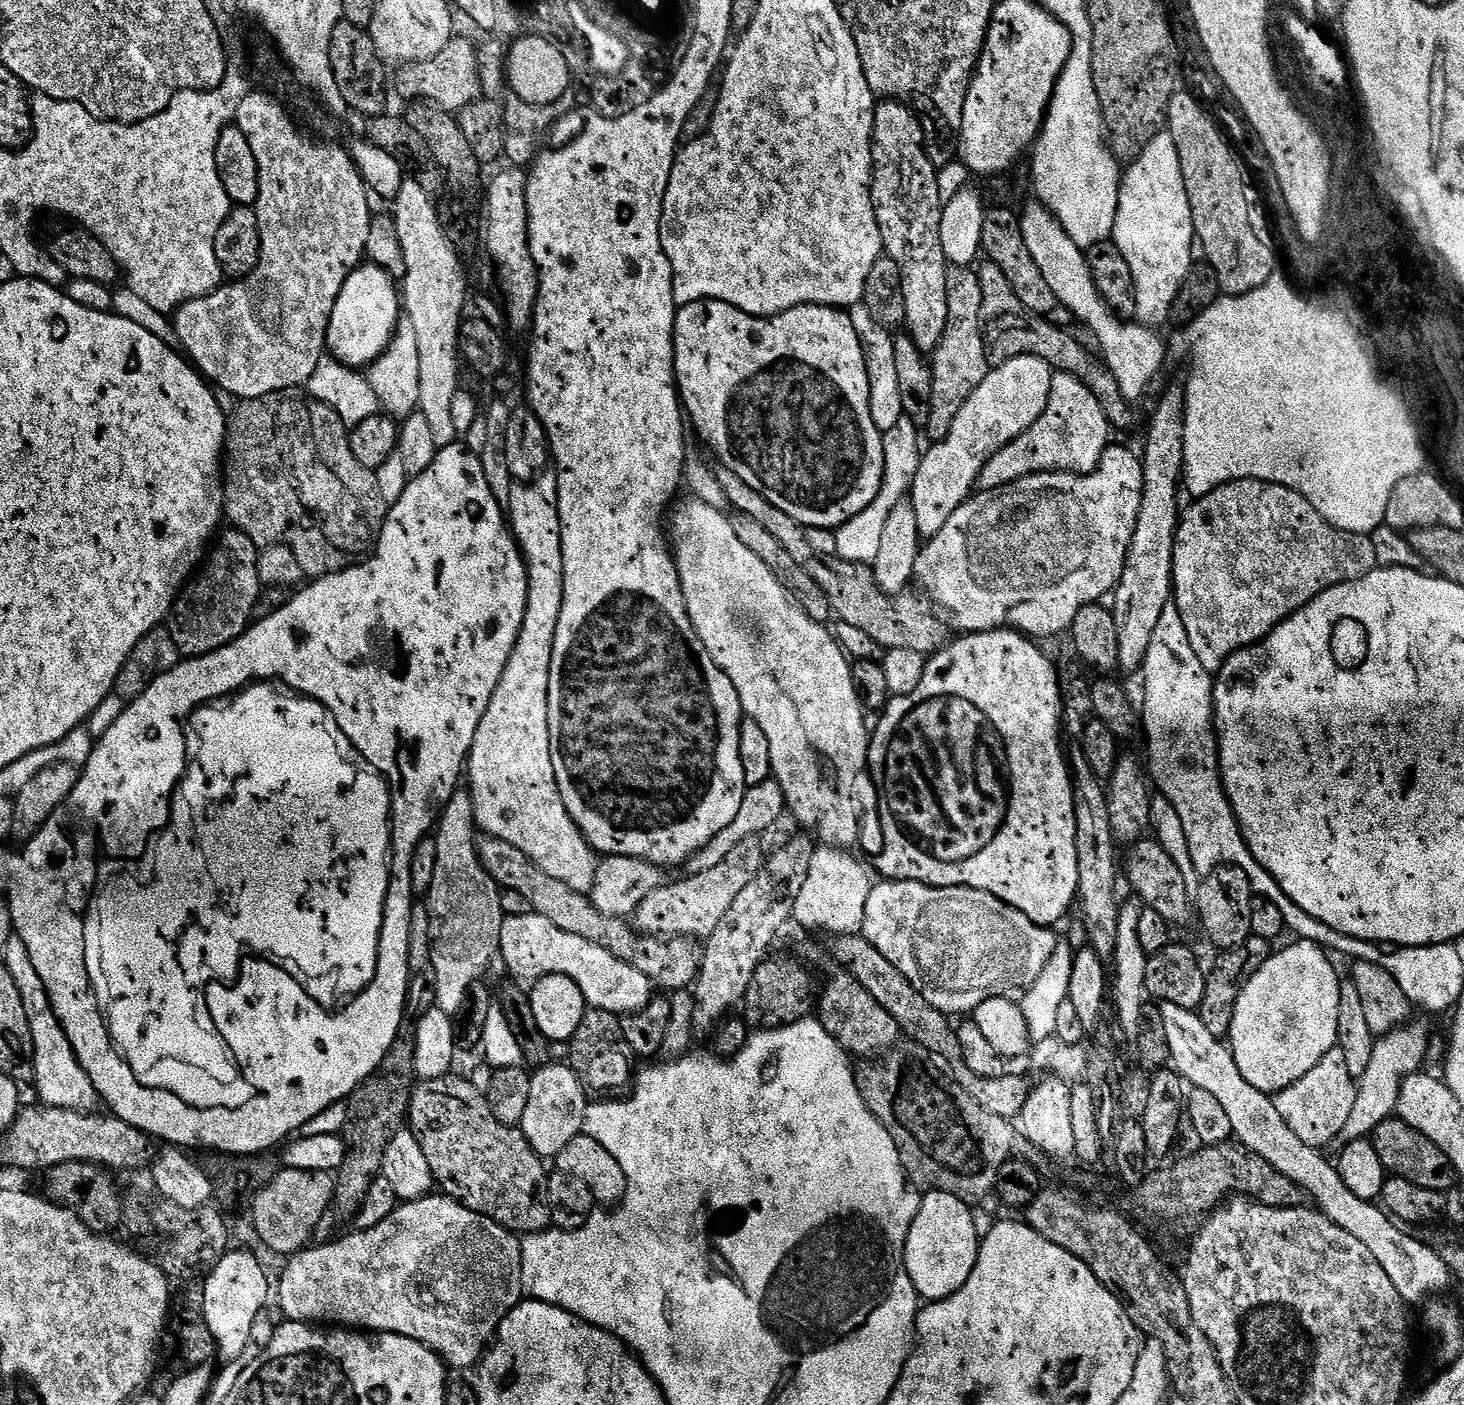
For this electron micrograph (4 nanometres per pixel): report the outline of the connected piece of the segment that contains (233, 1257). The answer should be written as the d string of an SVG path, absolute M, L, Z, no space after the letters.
M229 1250L213 1266L203 1284L202 1311L206 1326L210 1326L218 1356L224 1360L236 1360L247 1350L248 1343L252 1340L252 1331L256 1328L256 1315L268 1300L268 1276L254 1253Z

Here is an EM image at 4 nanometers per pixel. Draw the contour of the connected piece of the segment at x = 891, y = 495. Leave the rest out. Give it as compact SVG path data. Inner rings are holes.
M905 418L883 433L884 458L887 463L884 466L884 477L882 478L882 486L878 490L878 498L874 498L874 502L870 502L870 506L866 506L866 510L862 510L862 514L850 518L835 529L837 536L835 555L855 564L869 566L874 562L874 558L878 558L882 530L886 527L886 520L890 518L890 510L894 510L894 506L905 503L906 497L912 491L912 483L914 482L915 472L918 470L922 452L920 436L916 432L919 432L917 424Z

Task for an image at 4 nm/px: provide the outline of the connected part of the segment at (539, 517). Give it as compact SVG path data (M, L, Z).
M545 471L537 480L513 483L506 516L528 568L526 614L512 657L494 690L494 698L490 698L490 706L486 706L482 722L478 722L478 734L474 734L468 755L466 782L470 784L476 826L483 835L518 846L550 878L566 882L570 890L588 894L594 886L598 853L581 834L574 818L570 818L550 758L548 687L554 634L564 601L555 471Z

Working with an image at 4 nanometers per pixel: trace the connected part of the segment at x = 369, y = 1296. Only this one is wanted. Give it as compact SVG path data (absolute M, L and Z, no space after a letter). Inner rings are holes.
M429 1194L421 1200L409 1200L401 1203L378 1226L363 1230L352 1230L349 1236L333 1239L331 1243L320 1247L309 1246L293 1255L287 1261L284 1273L280 1276L280 1301L278 1307L283 1315L292 1322L323 1322L328 1326L347 1326L352 1330L367 1330L369 1333L389 1332L406 1338L414 1338L414 1342L422 1342L431 1352L440 1355L449 1369L472 1368L479 1365L486 1349L495 1341L500 1324L514 1310L524 1296L522 1286L522 1250L521 1237L517 1233L503 1228L498 1222L462 1206L450 1196Z

